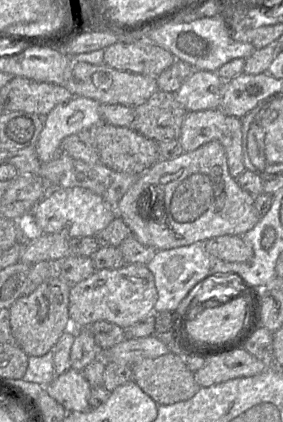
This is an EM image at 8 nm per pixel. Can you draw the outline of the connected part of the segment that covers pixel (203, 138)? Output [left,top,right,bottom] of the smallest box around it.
[178,109,246,179]

